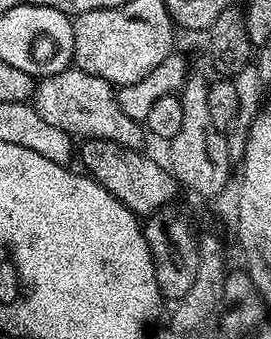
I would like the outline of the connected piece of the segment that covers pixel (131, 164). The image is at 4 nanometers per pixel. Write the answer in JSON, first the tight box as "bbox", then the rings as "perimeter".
{"bbox":[79,138,179,216],"perimeter":[[[87,138],[80,143],[79,158],[85,161],[84,173],[94,178],[100,186],[107,188],[138,216],[148,216],[154,210],[168,206],[174,201],[179,183],[157,163],[156,158],[140,149],[129,149],[107,139]]]}

